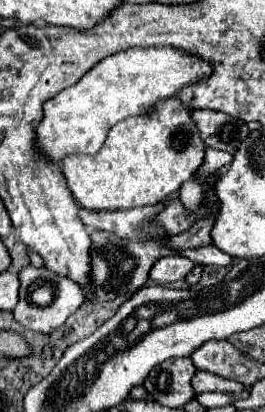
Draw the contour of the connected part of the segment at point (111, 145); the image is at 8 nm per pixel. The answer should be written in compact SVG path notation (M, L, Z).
M174 96L160 100L140 118L116 124L96 156L64 158L62 174L80 206L90 210L122 210L166 200L196 174L204 156L206 146L192 112Z

